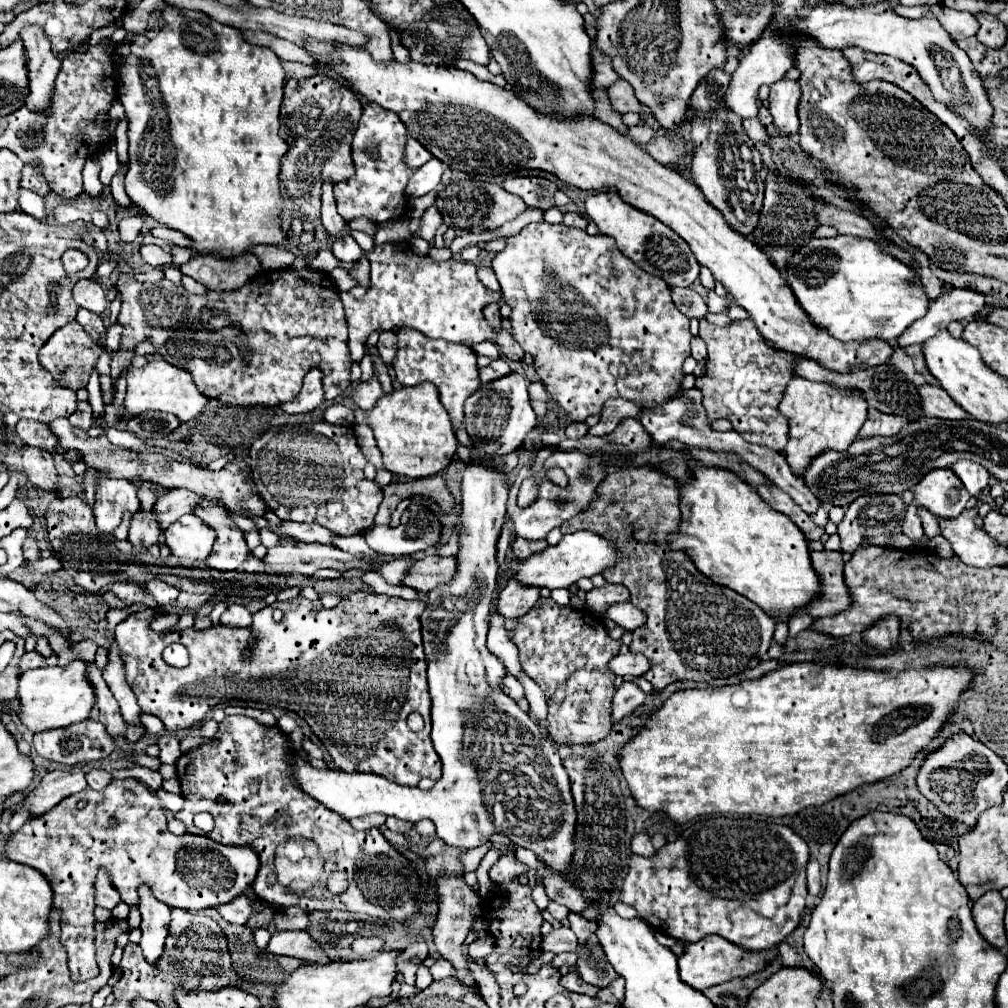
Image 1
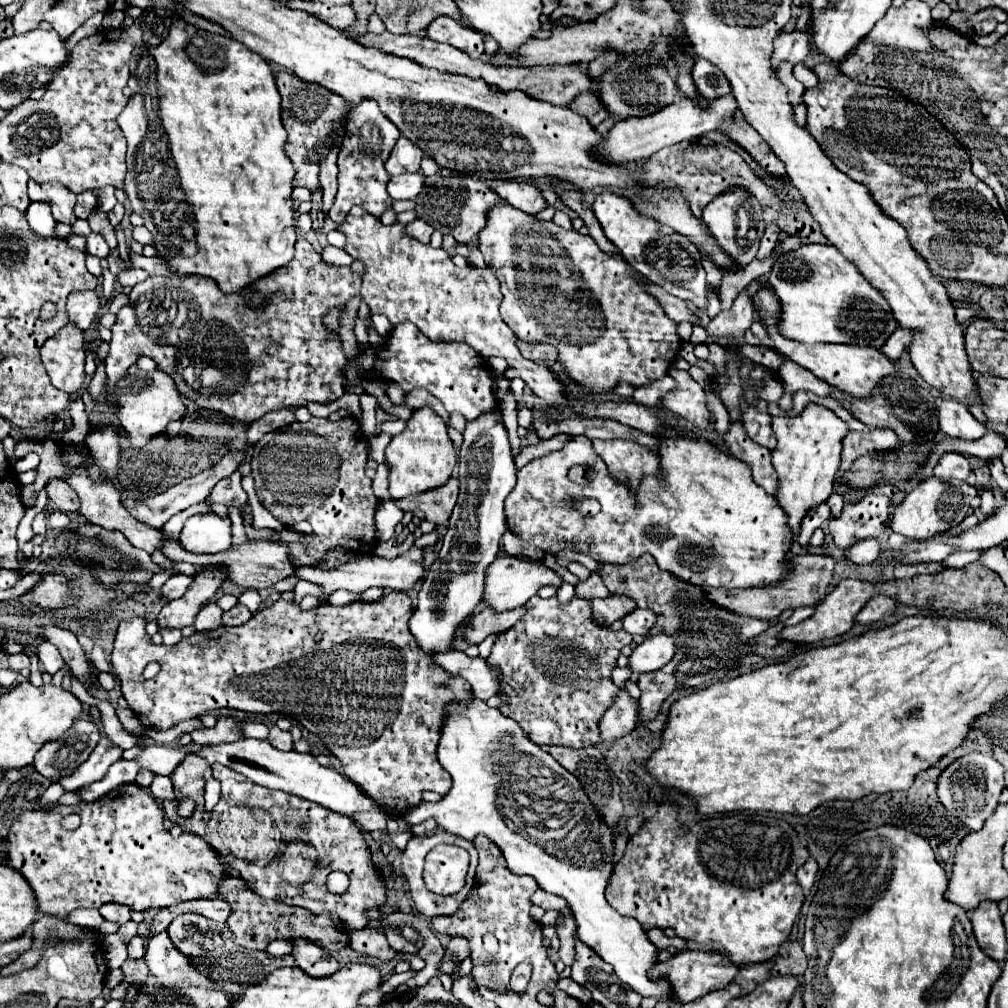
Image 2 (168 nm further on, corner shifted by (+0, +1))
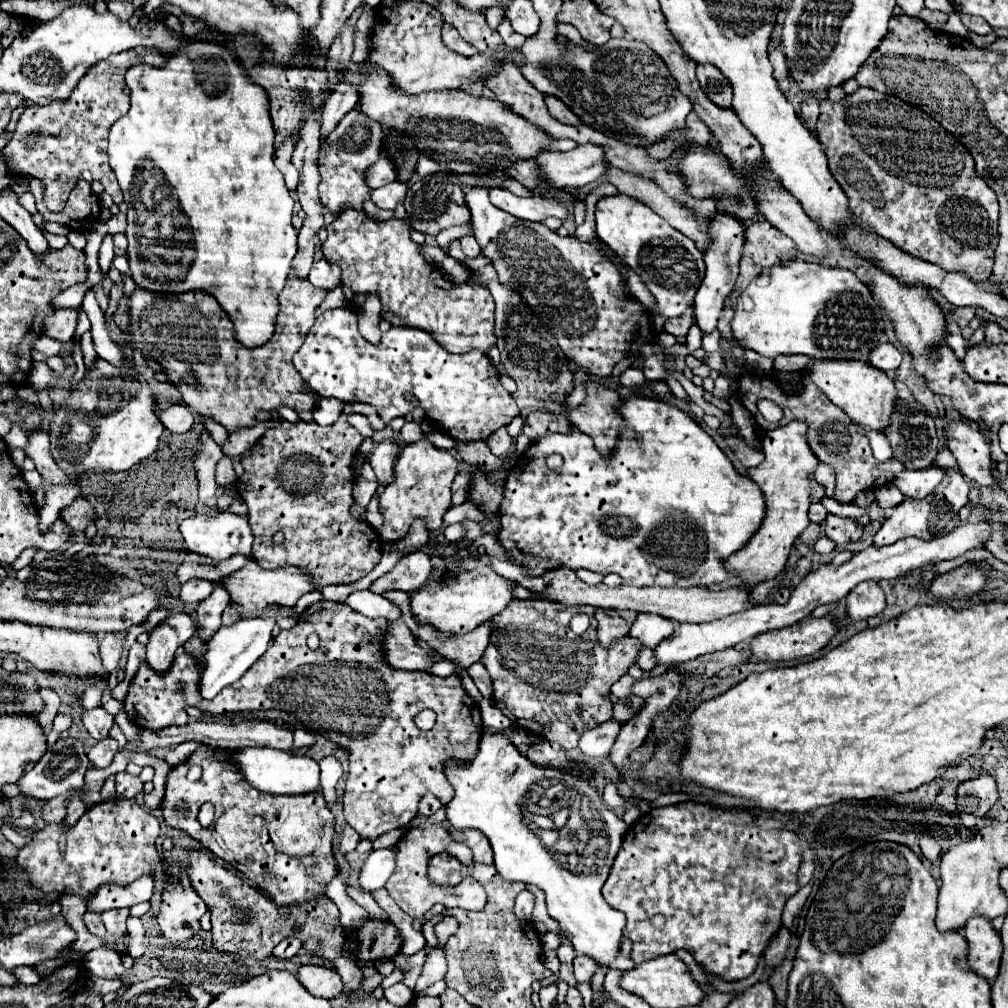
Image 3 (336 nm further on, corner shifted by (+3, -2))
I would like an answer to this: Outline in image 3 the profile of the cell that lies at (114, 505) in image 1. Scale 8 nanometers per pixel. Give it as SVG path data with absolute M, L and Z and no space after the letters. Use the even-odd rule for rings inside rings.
M299 280L299 284L287 286L289 294L283 296L281 302L281 314L277 316L277 324L275 324L275 334L273 338L259 348L247 350L241 344L237 344L235 340L235 330L233 330L233 322L229 320L229 316L219 308L217 300L213 300L213 296L205 294L205 292L185 292L181 296L167 296L167 294L151 294L147 290L137 288L135 294L131 296L131 312L133 312L133 330L137 330L141 336L135 344L129 344L131 348L139 350L139 344L145 344L149 354L155 356L157 360L169 360L169 362L183 362L187 366L193 366L193 374L185 374L181 378L181 384L177 382L177 386L181 388L181 398L183 402L197 414L209 416L213 420L217 420L219 424L223 424L227 430L237 430L241 426L255 426L255 412L257 410L275 410L279 406L289 406L295 412L305 412L305 410L313 410L315 402L319 400L317 394L313 392L303 392L303 378L299 376L299 372L293 368L293 354L297 348L301 348L309 326L315 322L313 320L313 312L315 308L323 302L323 298L327 296L327 290L315 288L309 280ZM257 374L259 380L265 380L263 384L253 384L253 376Z

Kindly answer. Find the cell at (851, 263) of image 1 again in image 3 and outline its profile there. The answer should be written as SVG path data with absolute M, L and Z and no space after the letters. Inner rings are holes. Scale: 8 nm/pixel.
M787 262L761 272L761 276L757 276L757 280L753 280L737 298L735 316L731 320L733 338L745 350L755 350L767 358L779 354L805 354L813 360L865 360L883 338L883 326L883 308L853 272L813 262Z

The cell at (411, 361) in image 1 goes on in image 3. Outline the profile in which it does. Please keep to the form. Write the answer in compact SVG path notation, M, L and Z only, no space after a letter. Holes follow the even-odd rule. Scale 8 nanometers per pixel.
M351 304L345 308L327 310L315 320L313 328L305 338L305 344L293 356L293 366L297 368L301 378L323 398L371 404L385 424L397 416L407 416L413 408L423 408L427 420L431 420L433 424L439 424L441 432L449 434L453 440L459 440L459 442L473 442L473 440L485 442L495 430L499 430L501 426L507 426L515 416L519 416L517 402L501 386L497 368L483 352L451 354L441 344L437 344L433 336L429 336L425 330L411 328L411 326L389 328L383 334L381 344L373 346L359 334L357 310ZM405 392L411 392L415 396L415 402L407 402L403 398Z

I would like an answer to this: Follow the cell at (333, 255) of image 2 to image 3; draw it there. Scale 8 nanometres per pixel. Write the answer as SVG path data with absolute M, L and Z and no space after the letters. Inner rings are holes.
M319 260L313 264L313 268L309 272L309 282L315 284L317 288L333 290L339 286L339 276L341 276L339 266L329 264L327 260Z

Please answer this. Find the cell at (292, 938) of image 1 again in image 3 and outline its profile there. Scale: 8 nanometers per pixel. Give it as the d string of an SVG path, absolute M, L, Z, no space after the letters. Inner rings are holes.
M301 966L299 980L313 996L319 996L319 998L333 1000L333 998L339 998L343 992L343 982L333 968Z

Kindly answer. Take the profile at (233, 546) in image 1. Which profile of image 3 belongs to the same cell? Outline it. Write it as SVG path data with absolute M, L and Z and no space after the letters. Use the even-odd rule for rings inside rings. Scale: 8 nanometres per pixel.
M171 614L163 624L159 624L147 642L147 666L157 672L165 674L175 658L175 650L183 646L195 634L195 626L189 614Z

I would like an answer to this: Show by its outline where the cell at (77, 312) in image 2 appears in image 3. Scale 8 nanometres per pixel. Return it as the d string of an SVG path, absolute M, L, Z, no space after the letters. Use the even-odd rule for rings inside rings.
M57 310L45 320L45 336L59 342L69 342L77 326L77 310Z

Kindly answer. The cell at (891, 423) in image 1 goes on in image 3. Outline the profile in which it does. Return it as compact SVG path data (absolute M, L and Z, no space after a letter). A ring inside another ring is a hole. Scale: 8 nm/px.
M743 374L739 378L739 400L741 404L751 412L751 416L755 418L755 422L763 428L763 430L773 430L775 426L783 426L787 424L789 420L799 420L799 422L805 422L807 424L807 440L809 440L809 448L813 448L815 456L819 462L823 464L829 464L833 466L835 470L835 476L837 476L837 486L835 486L835 494L833 498L839 502L839 504L851 504L857 494L861 490L875 490L883 484L889 484L901 470L903 470L903 464L899 460L889 460L889 462L877 462L873 458L873 452L871 452L871 444L869 440L857 432L857 428L841 418L837 420L835 418L835 406L831 404L831 400L827 400L821 390L811 382L811 378L807 374L801 374L801 382L803 382L803 388L799 390L793 390L793 392L787 392L783 390L775 378L763 374ZM761 398L769 398L773 400L775 404L779 404L785 412L783 420L777 422L777 424L769 424L763 420L763 416L759 414L757 410L757 400Z

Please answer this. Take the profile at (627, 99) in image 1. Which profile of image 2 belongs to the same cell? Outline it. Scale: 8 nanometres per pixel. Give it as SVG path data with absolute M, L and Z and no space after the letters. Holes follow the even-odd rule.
M592 91L578 95L578 97L572 101L570 109L572 109L574 113L580 113L582 117L586 117L594 127L600 125L604 119L610 117L608 109L604 109L604 105L600 105L600 97L596 97L596 93L592 93Z

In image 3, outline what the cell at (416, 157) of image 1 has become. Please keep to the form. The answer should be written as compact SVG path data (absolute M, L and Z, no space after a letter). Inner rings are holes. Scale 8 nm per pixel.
M381 156L375 164L369 166L369 172L365 172L365 180L367 180L369 188L379 188L379 186L385 186L389 182L395 182L397 170L393 168L393 164L387 156Z

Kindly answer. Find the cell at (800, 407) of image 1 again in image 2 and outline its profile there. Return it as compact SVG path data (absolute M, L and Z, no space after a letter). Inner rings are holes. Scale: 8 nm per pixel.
M808 403L796 417L774 417L772 429L778 439L778 445L772 451L772 465L780 481L776 499L788 515L788 525L794 533L798 533L806 511L824 503L832 493L834 475L840 467L842 439L848 433L848 423L836 417L828 407Z

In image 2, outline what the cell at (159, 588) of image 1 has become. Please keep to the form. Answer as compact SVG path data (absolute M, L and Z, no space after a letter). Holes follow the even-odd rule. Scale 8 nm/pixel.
M172 575L160 589L162 597L166 597L166 601L172 601L172 599L178 599L186 593L188 585L192 583L192 577L188 575Z

